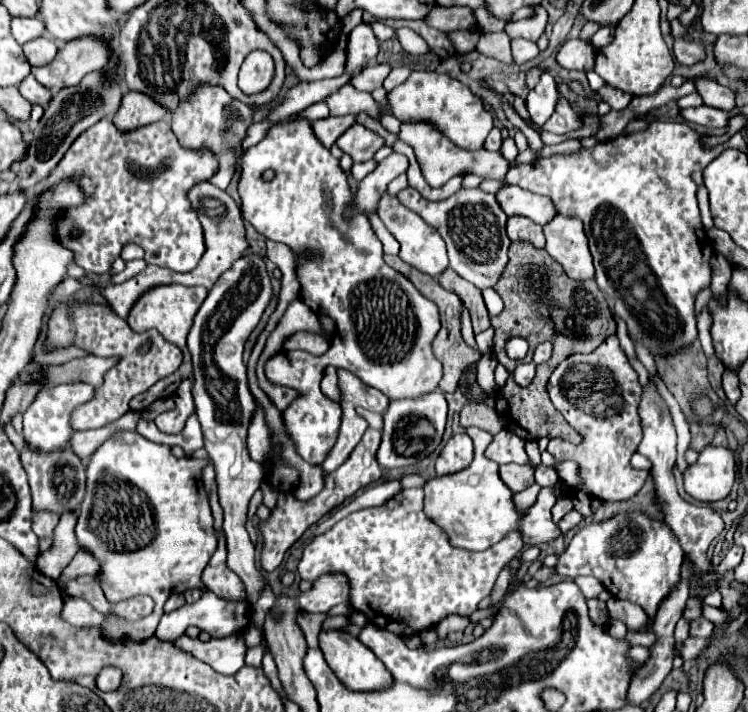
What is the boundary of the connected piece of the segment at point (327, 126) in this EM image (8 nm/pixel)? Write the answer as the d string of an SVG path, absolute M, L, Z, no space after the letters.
M348 114L348 116L328 116L328 118L312 122L312 130L314 130L316 138L326 148L330 148L354 122L356 122L356 116L352 116L352 114Z

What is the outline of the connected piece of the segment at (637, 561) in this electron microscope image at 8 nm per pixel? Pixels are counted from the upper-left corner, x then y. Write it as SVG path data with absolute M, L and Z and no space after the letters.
M638 512L618 514L602 524L588 524L578 530L566 552L556 564L556 574L562 578L594 576L616 598L626 598L644 608L650 618L656 618L660 602L668 598L678 582L684 562L684 552L668 526L650 520Z

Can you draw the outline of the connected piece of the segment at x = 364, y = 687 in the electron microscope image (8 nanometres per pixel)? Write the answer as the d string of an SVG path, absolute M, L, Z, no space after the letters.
M328 630L320 632L320 650L324 652L324 658L336 678L348 688L356 692L376 692L376 690L386 690L394 684L392 674L382 666L382 662L368 650L360 640L356 640L352 634L344 630Z

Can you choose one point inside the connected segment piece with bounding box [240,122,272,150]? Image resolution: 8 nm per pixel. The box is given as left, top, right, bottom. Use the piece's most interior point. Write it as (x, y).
(254, 134)

